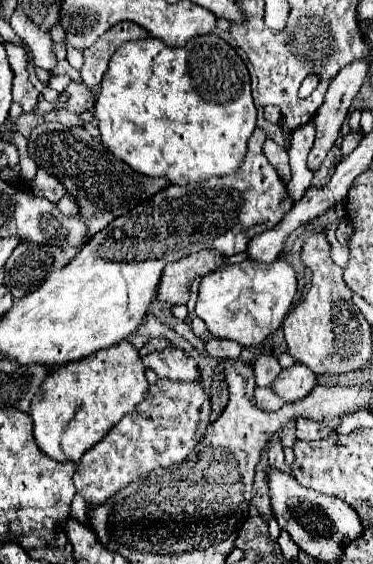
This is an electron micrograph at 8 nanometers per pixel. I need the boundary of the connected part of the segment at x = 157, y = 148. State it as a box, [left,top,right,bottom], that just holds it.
[95,34,255,186]

